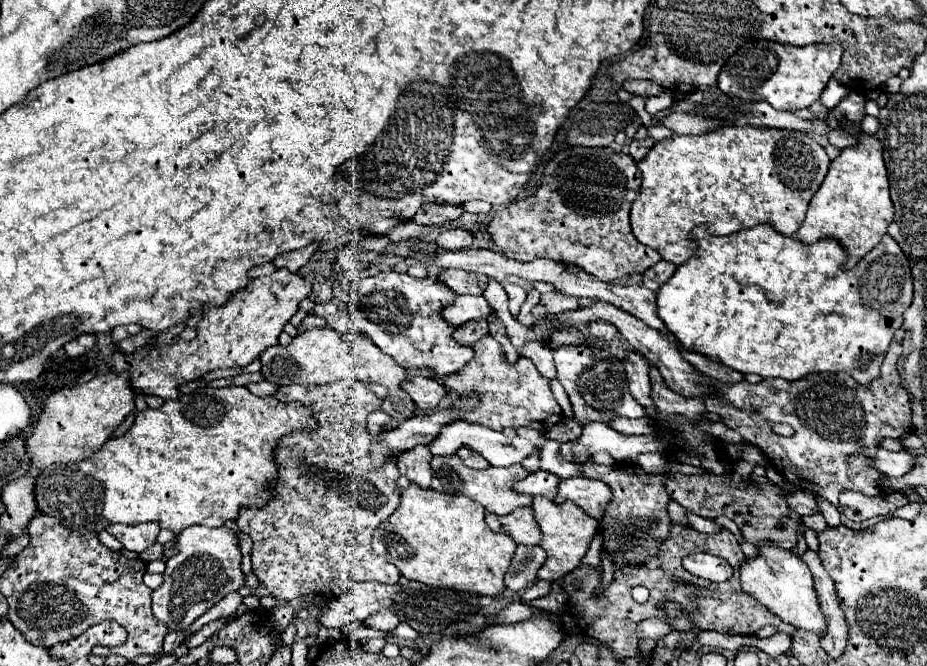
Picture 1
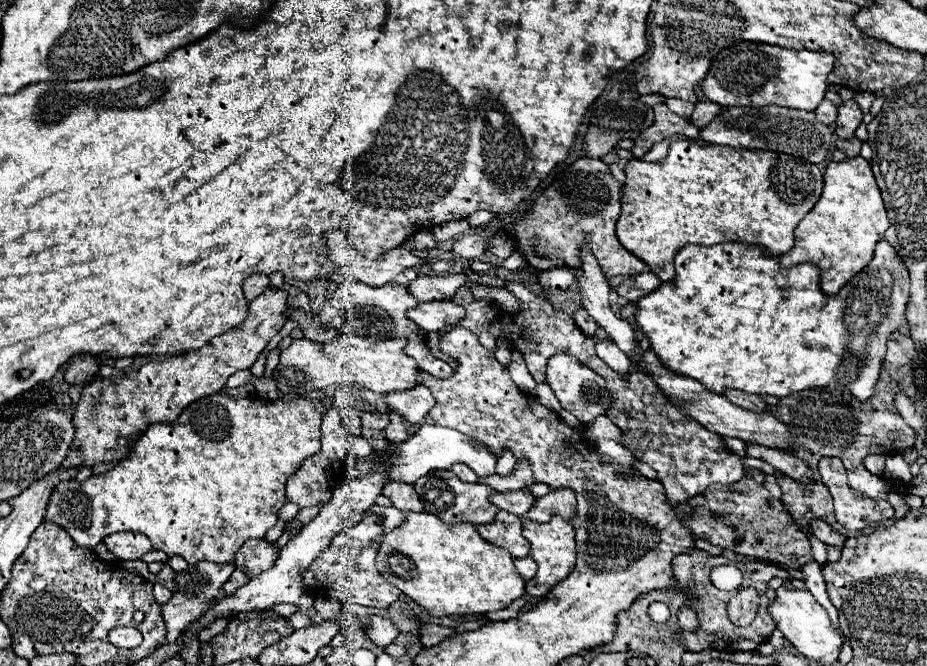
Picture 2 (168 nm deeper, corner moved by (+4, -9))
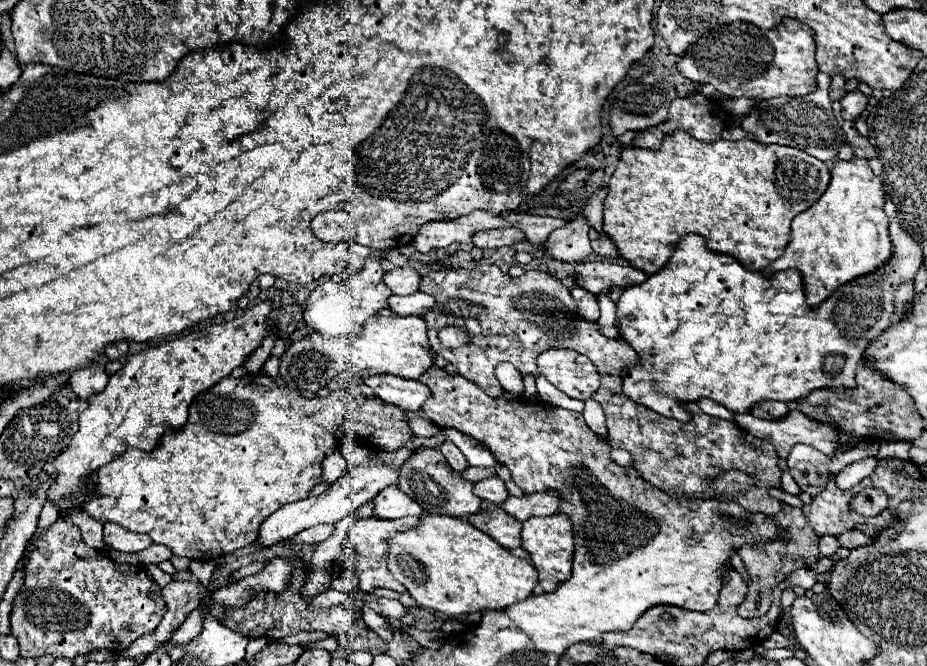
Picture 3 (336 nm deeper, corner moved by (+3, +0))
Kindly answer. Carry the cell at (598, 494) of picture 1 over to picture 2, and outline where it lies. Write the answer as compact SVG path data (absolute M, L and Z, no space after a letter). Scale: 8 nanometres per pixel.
M557 489L557 491L549 491L547 495L539 497L535 505L529 509L529 513L523 515L523 519L537 521L537 523L549 523L553 515L559 515L565 521L569 521L573 519L575 509L577 509L575 493L571 489Z

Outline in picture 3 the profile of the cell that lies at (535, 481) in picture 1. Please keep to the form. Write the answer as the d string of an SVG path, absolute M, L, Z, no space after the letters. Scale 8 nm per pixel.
M498 476L488 478L488 480L482 480L482 482L476 482L476 494L482 500L494 502L494 504L502 504L510 496L506 484Z

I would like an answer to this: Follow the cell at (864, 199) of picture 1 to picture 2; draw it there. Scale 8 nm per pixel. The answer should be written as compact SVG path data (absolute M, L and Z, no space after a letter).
M863 157L829 163L825 169L825 189L817 205L807 213L795 229L795 247L779 257L783 267L813 263L821 271L821 291L837 295L837 291L857 275L873 259L875 245L889 227L881 191L875 183L871 165Z

